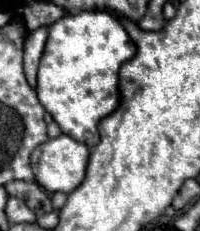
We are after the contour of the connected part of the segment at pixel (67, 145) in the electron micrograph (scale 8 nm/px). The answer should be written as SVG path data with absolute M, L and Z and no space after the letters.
M61 134L39 144L31 154L35 180L47 192L73 192L85 178L89 148L75 138Z

